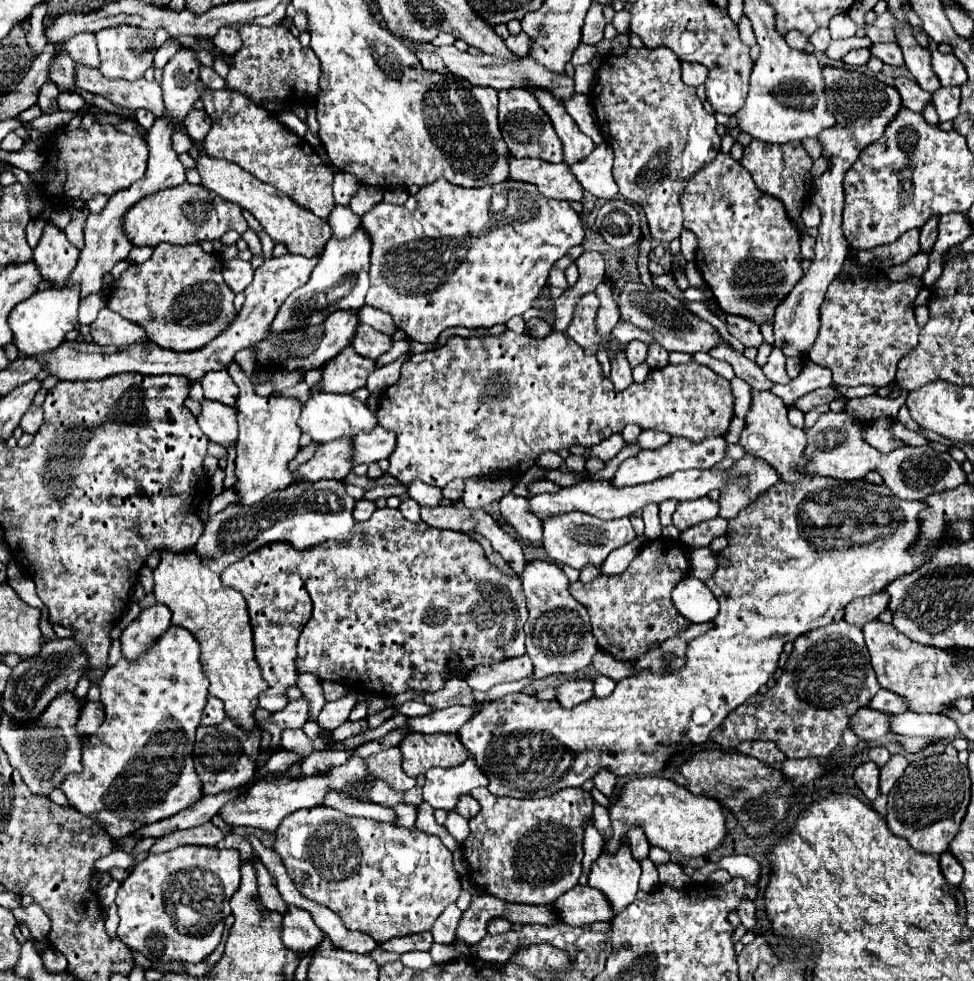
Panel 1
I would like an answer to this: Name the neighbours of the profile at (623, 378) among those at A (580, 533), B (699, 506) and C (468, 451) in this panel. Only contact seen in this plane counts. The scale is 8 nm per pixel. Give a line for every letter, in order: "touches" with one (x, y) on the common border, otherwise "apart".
A: apart
B: apart
C: touches (614, 387)

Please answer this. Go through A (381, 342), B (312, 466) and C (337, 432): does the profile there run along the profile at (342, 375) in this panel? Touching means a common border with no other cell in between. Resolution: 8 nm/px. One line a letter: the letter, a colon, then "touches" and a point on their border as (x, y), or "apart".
A: touches (361, 354)
B: apart
C: touches (336, 393)

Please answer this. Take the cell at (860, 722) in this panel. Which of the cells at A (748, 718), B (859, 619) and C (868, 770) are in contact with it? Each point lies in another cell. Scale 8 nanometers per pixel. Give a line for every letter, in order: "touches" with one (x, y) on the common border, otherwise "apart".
A: touches (856, 712)
B: apart
C: apart

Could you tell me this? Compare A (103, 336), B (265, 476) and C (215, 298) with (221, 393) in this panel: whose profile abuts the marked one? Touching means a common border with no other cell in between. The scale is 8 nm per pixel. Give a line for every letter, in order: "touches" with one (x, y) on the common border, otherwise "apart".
A: apart
B: touches (234, 384)
C: apart

